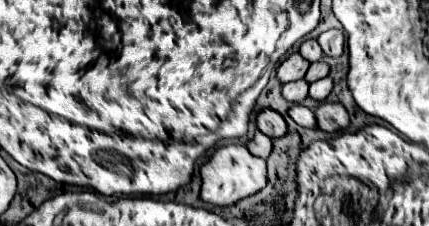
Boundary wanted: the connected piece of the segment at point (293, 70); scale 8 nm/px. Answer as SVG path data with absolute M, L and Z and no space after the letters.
M292 54L292 56L288 56L288 58L280 64L280 68L278 68L278 80L280 80L282 84L294 82L294 80L302 80L302 78L306 76L308 66L310 66L310 62L306 62L300 54Z

